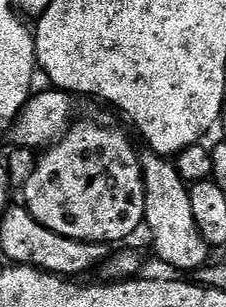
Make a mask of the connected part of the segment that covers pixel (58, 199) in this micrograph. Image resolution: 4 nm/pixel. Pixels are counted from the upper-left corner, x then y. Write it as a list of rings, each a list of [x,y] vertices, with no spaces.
[[[75,122],[56,143],[45,148],[39,154],[36,169],[32,173],[32,177],[28,177],[25,187],[21,188],[20,195],[26,198],[23,200],[28,213],[32,213],[32,217],[36,217],[36,221],[40,221],[40,225],[44,225],[44,229],[52,229],[52,233],[60,233],[64,237],[72,237],[76,241],[96,241],[97,243],[117,245],[121,239],[128,238],[137,227],[141,228],[146,218],[146,186],[142,180],[140,151],[134,148],[133,141],[124,132],[117,131],[114,127],[105,127],[102,123]]]

